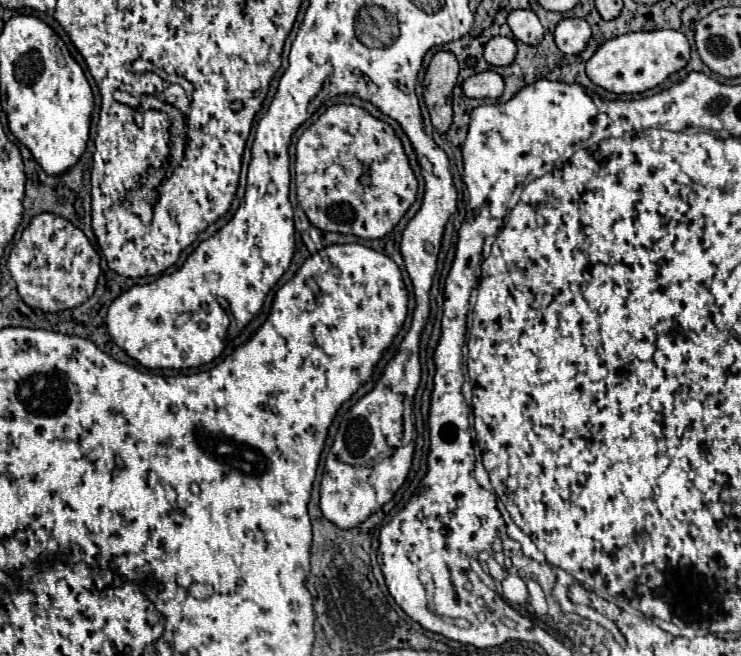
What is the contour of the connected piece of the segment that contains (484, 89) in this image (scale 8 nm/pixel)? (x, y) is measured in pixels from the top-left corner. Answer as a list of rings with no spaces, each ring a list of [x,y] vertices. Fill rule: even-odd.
[[[483,71],[463,81],[463,93],[467,97],[491,97],[497,99],[503,93],[503,77],[495,71]]]

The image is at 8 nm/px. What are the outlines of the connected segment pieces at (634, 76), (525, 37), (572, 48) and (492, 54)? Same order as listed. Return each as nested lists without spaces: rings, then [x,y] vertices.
[[[673,29],[661,31],[639,31],[639,33],[625,33],[617,39],[607,39],[587,61],[587,77],[617,95],[623,93],[643,93],[653,89],[655,85],[663,83],[671,73],[683,69],[689,61],[689,43],[683,33]]]
[[[517,9],[509,11],[507,23],[515,35],[515,39],[527,43],[527,45],[537,45],[543,39],[543,25],[539,23],[537,15],[529,9]]]
[[[561,19],[555,27],[555,43],[557,47],[567,53],[567,55],[577,55],[585,49],[589,37],[591,37],[591,27],[585,19]]]
[[[497,35],[497,39],[489,39],[489,43],[485,45],[485,61],[495,67],[509,65],[515,59],[515,53],[517,53],[517,47],[513,39],[507,39],[507,37]]]

